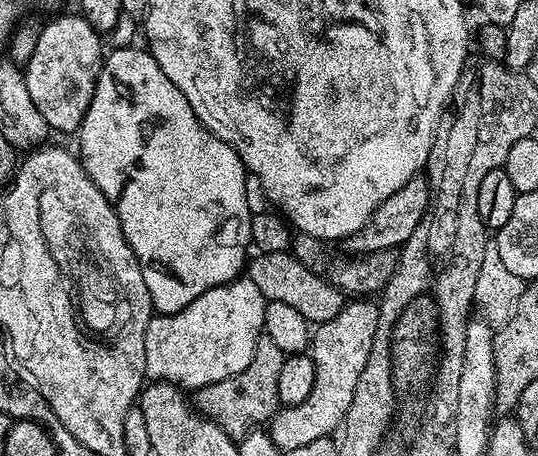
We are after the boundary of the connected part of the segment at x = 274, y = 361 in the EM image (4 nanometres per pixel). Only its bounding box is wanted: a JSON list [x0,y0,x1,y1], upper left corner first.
[193,335,285,439]

